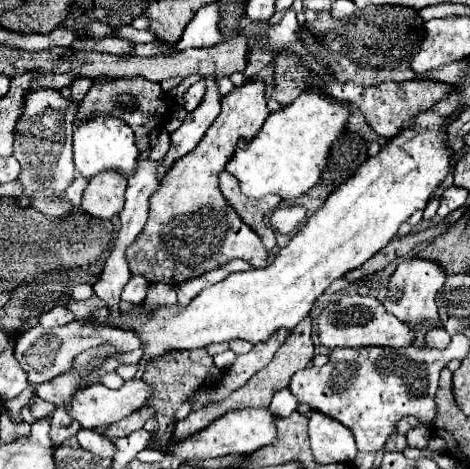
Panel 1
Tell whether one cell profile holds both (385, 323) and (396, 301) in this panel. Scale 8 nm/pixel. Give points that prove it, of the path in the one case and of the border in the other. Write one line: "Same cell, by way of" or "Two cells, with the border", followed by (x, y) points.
Two cells, with the border (383, 304), (387, 312), (394, 314), (401, 322), (407, 324), (408, 329), (412, 331), (412, 345)

